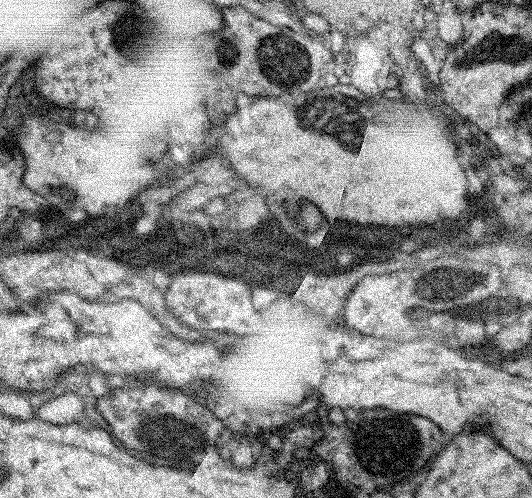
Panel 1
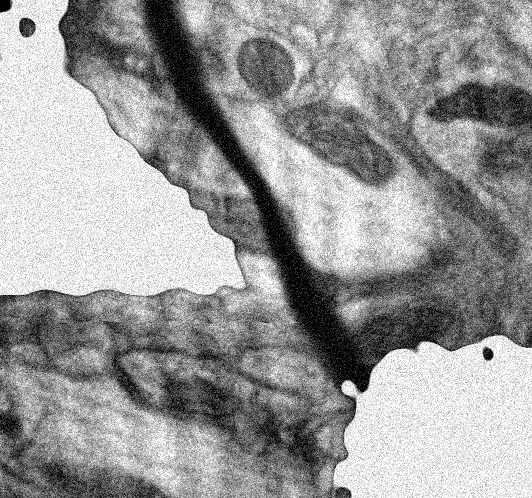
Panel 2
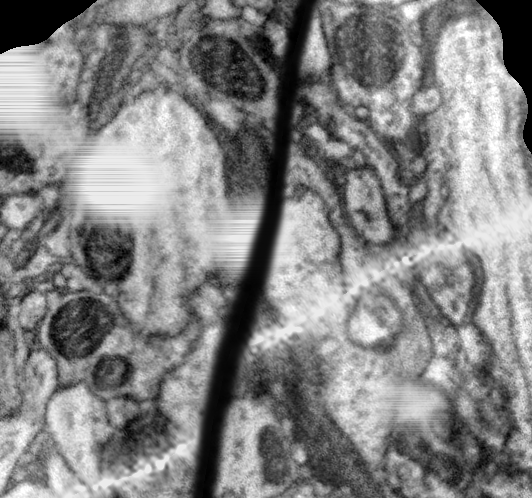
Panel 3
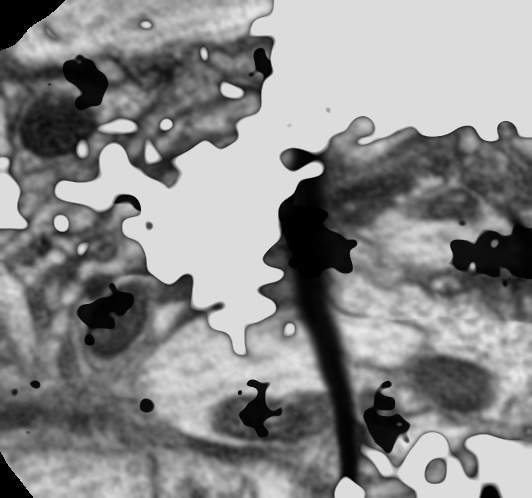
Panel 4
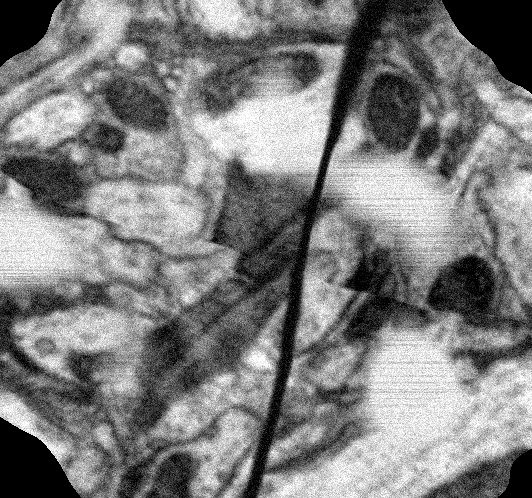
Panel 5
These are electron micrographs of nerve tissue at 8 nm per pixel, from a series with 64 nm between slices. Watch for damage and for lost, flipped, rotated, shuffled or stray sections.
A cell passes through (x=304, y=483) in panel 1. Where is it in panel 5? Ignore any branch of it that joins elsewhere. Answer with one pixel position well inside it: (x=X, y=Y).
(x=463, y=367)

